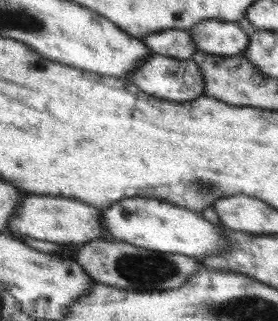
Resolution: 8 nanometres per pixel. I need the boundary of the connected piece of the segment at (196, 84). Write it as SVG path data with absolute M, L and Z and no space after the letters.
M151 54L125 80L142 92L169 101L191 101L204 95L204 79L199 66L191 59L177 59L167 55Z

